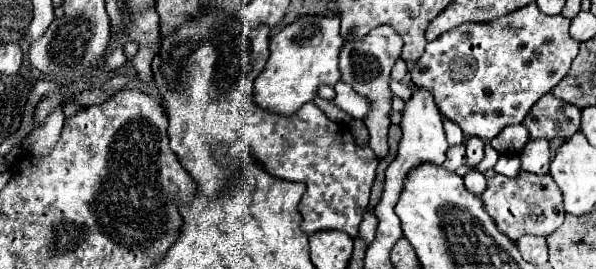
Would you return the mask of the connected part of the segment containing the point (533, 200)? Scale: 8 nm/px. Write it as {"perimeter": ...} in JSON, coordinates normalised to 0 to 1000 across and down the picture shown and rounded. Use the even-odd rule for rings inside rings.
{"perimeter":[[[878,639],[871,662],[851,662],[844,647],[831,647],[817,669],[817,706],[807,721],[814,758],[814,788],[827,810],[834,848],[851,870],[861,900],[881,870],[921,877],[945,833],[945,736],[941,706],[924,654],[901,654]]]}

